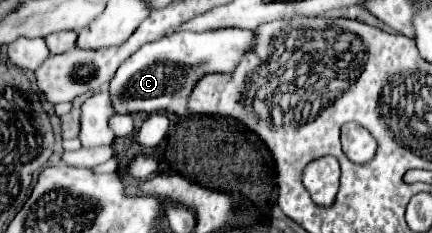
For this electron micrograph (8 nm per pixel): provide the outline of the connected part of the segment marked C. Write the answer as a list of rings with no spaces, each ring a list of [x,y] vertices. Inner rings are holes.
[[[223,27],[211,31],[179,31],[153,43],[145,43],[135,51],[113,77],[109,91],[113,105],[121,113],[153,113],[153,111],[175,111],[185,109],[195,85],[209,73],[235,73],[239,63],[249,51],[255,51],[255,35],[251,29]]]

